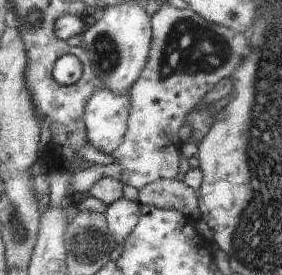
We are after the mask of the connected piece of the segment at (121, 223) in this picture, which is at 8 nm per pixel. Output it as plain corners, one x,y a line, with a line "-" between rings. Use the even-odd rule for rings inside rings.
124,196
118,199
118,202
109,205
106,213
116,244
124,244
132,236
140,222
142,208
144,205
139,200
132,201

